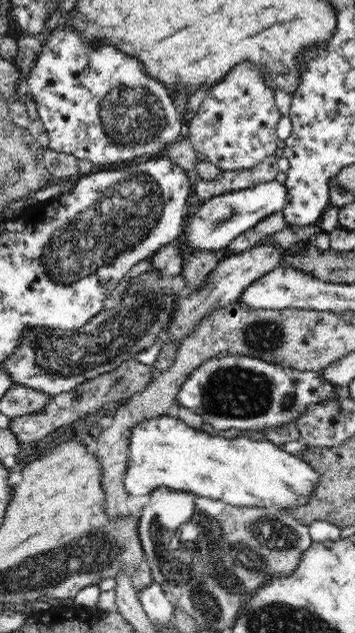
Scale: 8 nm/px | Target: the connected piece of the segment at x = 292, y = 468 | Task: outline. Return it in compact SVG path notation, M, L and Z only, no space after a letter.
M160 415L157 417L152 417L142 422L139 422L132 428L130 435L130 450L128 450L128 474L124 478L124 487L126 487L126 492L132 496L150 494L154 492L156 486L158 488L168 488L168 491L184 491L189 492L192 495L204 496L206 498L212 498L216 500L222 500L222 502L229 504L230 506L240 507L240 508L271 508L275 512L296 512L298 508L304 508L308 506L309 500L312 499L313 492L318 490L318 484L320 484L320 475L314 471L314 468L310 467L308 463L304 460L300 460L292 454L287 454L281 448L281 446L274 445L270 441L256 441L251 440L248 437L237 436L234 438L225 438L222 436L213 436L206 430L200 430L188 426L183 420L172 418L169 415Z

